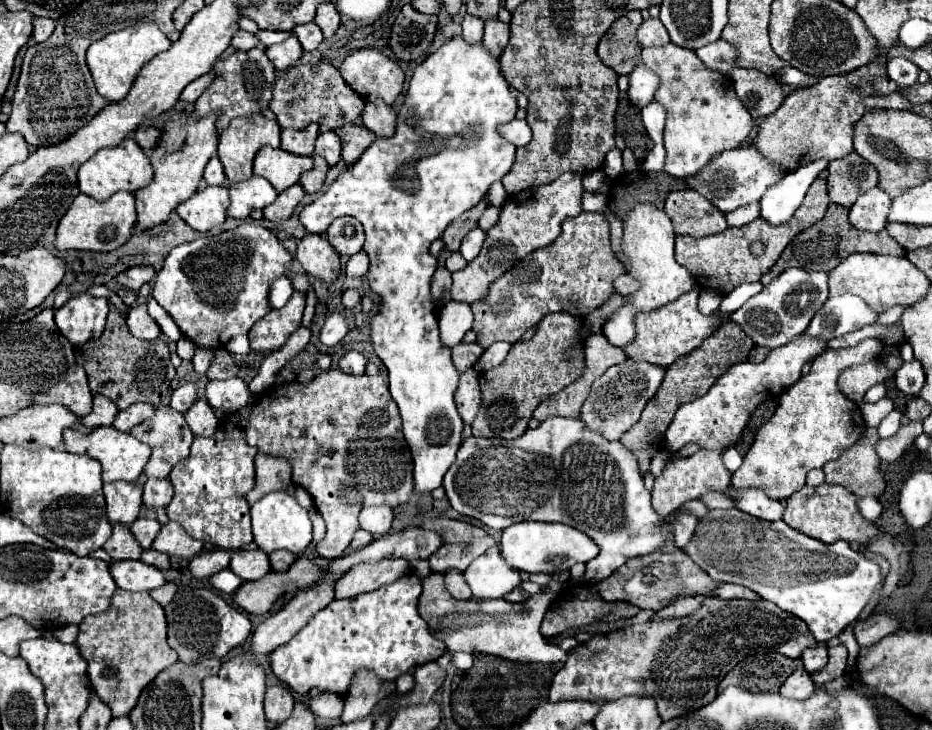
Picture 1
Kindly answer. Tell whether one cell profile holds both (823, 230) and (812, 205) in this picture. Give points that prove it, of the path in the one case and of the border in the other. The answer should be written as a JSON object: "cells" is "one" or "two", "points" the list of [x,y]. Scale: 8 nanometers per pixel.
{"cells":"two","points":[[778,260],[782,251],[784,251],[788,243],[796,235],[799,235],[803,230],[815,225],[824,218],[829,204],[831,204]]}

